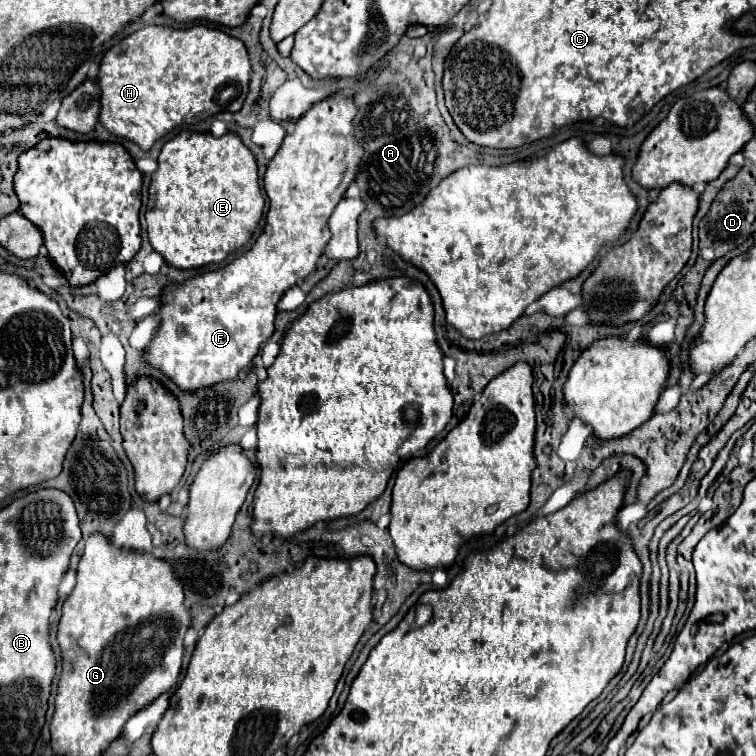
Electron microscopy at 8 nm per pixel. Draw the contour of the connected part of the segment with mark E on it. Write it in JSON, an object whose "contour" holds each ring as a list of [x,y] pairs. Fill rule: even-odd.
{"contour":[[[196,131],[178,133],[160,151],[158,169],[152,175],[148,195],[148,239],[154,251],[158,251],[168,265],[178,269],[196,269],[208,263],[224,261],[232,251],[248,243],[264,211],[264,197],[258,183],[256,157],[236,133],[226,133],[222,137]]]}

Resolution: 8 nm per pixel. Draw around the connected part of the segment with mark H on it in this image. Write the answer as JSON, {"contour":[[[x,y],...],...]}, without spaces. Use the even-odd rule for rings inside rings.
{"contour":[[[150,25],[128,35],[124,43],[126,49],[110,47],[106,51],[98,73],[102,89],[100,121],[114,135],[126,137],[148,151],[158,139],[168,135],[178,125],[198,123],[220,111],[240,111],[248,95],[252,75],[248,49],[240,39],[206,25],[192,25],[184,29]]]}

